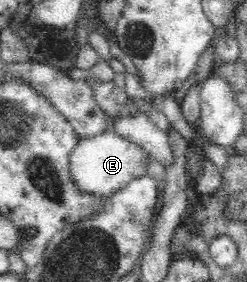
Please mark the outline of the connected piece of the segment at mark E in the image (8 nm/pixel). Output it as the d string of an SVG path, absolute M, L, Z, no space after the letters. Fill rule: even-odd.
M104 131L91 136L79 137L68 154L71 183L83 193L94 197L108 197L126 187L130 181L145 172L145 153L141 147L120 137L117 133Z

